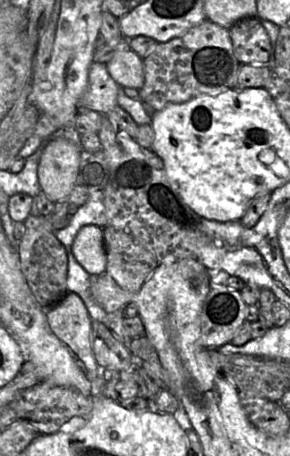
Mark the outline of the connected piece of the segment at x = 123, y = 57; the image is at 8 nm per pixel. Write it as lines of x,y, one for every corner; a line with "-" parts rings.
132,50
121,51
106,63
107,70
120,87
140,90
145,82
143,58

